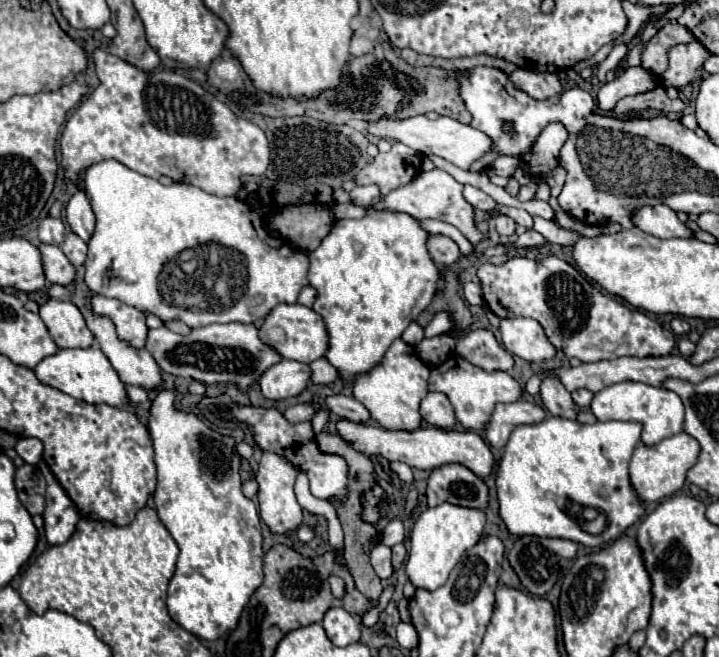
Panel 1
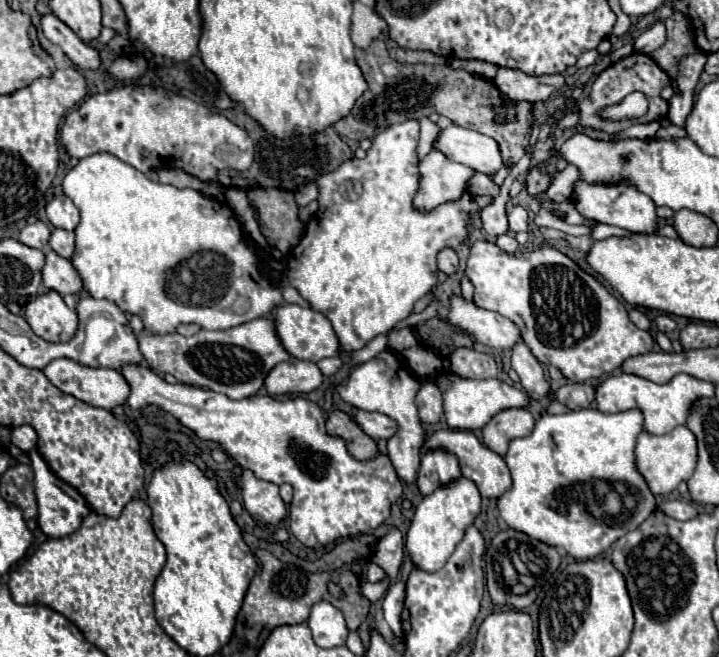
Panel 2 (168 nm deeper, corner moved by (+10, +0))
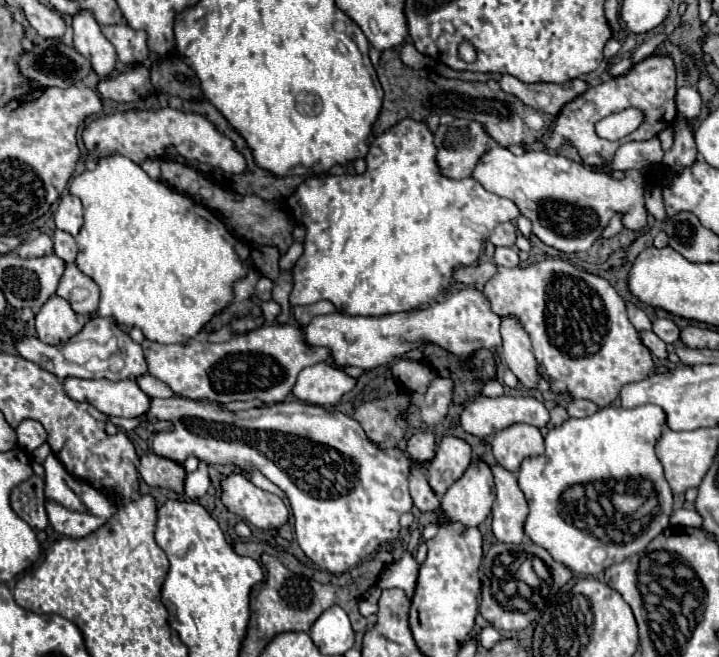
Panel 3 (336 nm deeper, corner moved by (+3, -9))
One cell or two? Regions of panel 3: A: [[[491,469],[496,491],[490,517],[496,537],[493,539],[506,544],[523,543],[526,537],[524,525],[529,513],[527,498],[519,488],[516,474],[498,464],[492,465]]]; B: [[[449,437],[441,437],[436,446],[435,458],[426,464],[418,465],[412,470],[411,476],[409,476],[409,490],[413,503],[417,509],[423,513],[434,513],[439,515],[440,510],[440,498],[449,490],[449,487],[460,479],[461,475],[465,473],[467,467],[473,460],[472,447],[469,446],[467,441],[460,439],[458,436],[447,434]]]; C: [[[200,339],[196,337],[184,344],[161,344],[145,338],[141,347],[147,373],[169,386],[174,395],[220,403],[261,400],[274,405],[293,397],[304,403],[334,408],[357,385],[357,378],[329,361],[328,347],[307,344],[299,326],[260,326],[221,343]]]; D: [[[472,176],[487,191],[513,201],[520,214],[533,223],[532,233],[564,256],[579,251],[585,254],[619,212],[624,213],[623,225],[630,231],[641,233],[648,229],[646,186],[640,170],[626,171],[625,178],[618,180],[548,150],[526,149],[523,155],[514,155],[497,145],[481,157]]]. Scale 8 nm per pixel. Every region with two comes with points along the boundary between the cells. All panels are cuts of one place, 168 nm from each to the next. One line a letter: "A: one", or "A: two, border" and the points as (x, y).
A: one
B: two, border (424, 466), (430, 488), (440, 497)
C: two, border (328, 361), (321, 361), (307, 366), (297, 376), (291, 389), (291, 396)
D: one

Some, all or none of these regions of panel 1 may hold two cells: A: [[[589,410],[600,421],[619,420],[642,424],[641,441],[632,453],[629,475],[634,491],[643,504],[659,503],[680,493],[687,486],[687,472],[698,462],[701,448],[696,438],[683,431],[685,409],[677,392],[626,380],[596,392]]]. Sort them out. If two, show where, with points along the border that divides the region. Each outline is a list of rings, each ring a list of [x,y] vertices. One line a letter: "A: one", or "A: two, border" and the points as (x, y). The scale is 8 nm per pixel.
A: two, border (682, 431), (663, 438), (652, 445), (647, 445), (640, 441)

